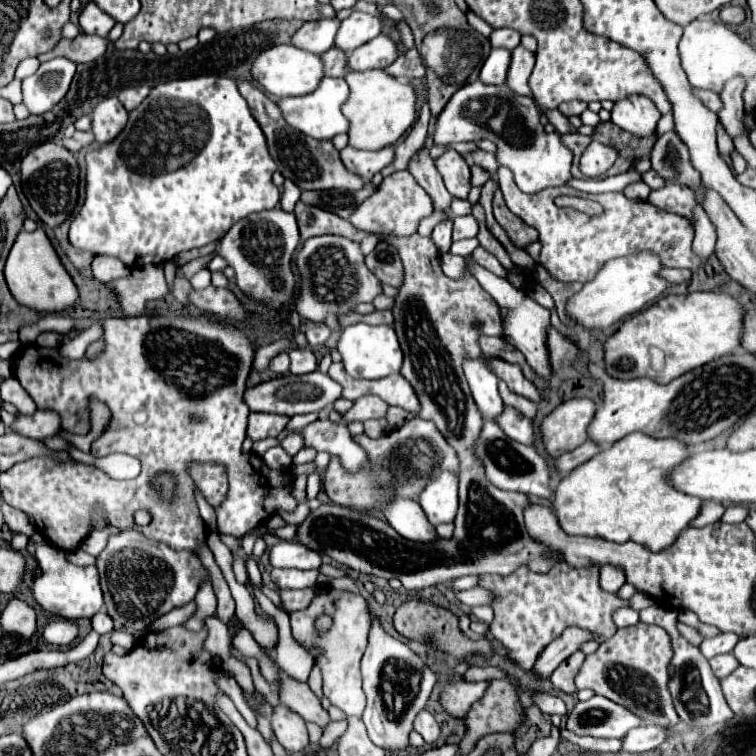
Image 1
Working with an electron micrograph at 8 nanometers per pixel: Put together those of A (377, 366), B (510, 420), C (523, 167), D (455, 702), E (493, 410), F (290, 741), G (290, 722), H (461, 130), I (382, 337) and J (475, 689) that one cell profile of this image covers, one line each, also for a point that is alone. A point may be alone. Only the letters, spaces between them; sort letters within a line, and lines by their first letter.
A I
B
C H
D J
E
F G

